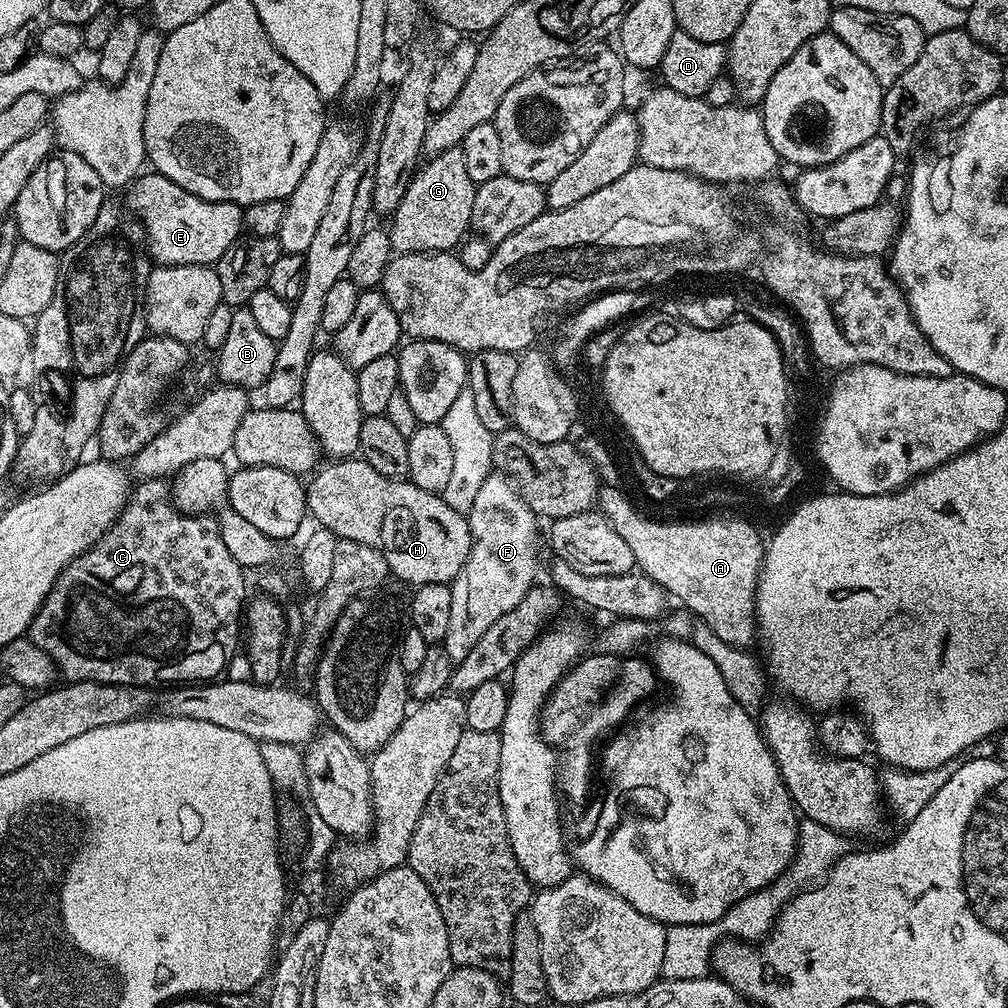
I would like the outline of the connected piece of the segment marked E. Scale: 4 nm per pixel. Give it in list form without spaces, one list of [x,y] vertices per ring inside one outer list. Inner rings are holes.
[[[155,170],[145,171],[137,176],[127,192],[126,207],[144,227],[146,251],[157,265],[194,266],[195,264],[207,264],[212,266],[222,258],[222,254],[226,254],[226,250],[230,250],[232,244],[241,239],[244,214],[239,204],[198,198],[194,194],[190,194],[190,190],[182,190],[182,186],[170,182],[170,178],[166,178],[161,172]]]

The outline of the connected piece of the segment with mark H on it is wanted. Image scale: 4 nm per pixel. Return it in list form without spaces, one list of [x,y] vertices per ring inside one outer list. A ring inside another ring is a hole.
[[[340,458],[322,468],[306,484],[307,515],[316,519],[315,523],[319,527],[330,530],[341,540],[353,540],[371,548],[379,548],[382,558],[386,558],[389,573],[411,586],[451,585],[472,549],[472,535],[465,513],[451,508],[443,495],[422,490],[407,478],[378,474],[378,470],[374,470],[374,466],[370,466],[363,458]]]

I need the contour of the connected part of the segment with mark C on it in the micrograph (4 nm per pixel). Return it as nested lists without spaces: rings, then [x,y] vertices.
[[[167,479],[140,480],[131,489],[128,503],[115,524],[109,528],[94,547],[88,548],[81,556],[76,556],[62,570],[62,574],[54,582],[50,594],[42,602],[38,614],[32,619],[30,639],[37,644],[56,664],[56,671],[65,681],[75,682],[89,680],[99,684],[142,684],[156,686],[159,680],[176,680],[172,682],[212,682],[221,675],[220,672],[228,664],[232,651],[236,648],[236,639],[242,636],[242,613],[246,608],[244,596],[245,569],[234,562],[230,550],[226,550],[226,542],[222,542],[220,522],[215,515],[188,516],[172,505],[172,494]]]

